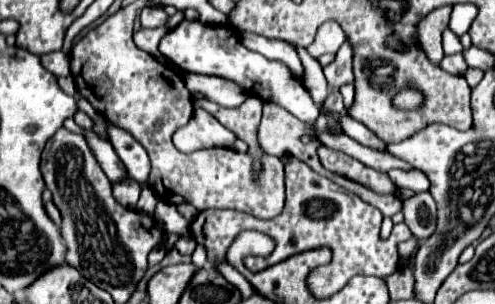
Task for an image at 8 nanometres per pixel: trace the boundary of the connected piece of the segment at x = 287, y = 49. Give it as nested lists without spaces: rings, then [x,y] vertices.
[[[241,34],[241,36],[243,36],[243,44],[247,48],[253,48],[255,52],[263,54],[269,60],[285,62],[293,72],[297,72],[297,76],[303,74],[301,60],[299,60],[299,54],[293,44],[283,42],[283,40],[269,40],[269,38],[257,36],[257,34]]]

